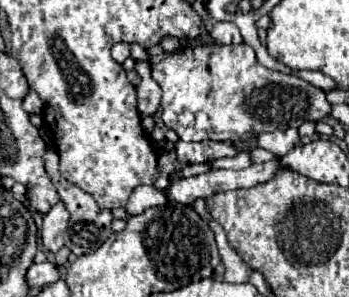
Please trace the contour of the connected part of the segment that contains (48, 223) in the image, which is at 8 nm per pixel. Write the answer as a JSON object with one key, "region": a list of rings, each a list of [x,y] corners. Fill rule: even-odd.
{"region":[[[59,202],[43,216],[43,228],[41,228],[41,240],[47,252],[59,252],[63,248],[63,234],[67,230],[69,212]]]}

